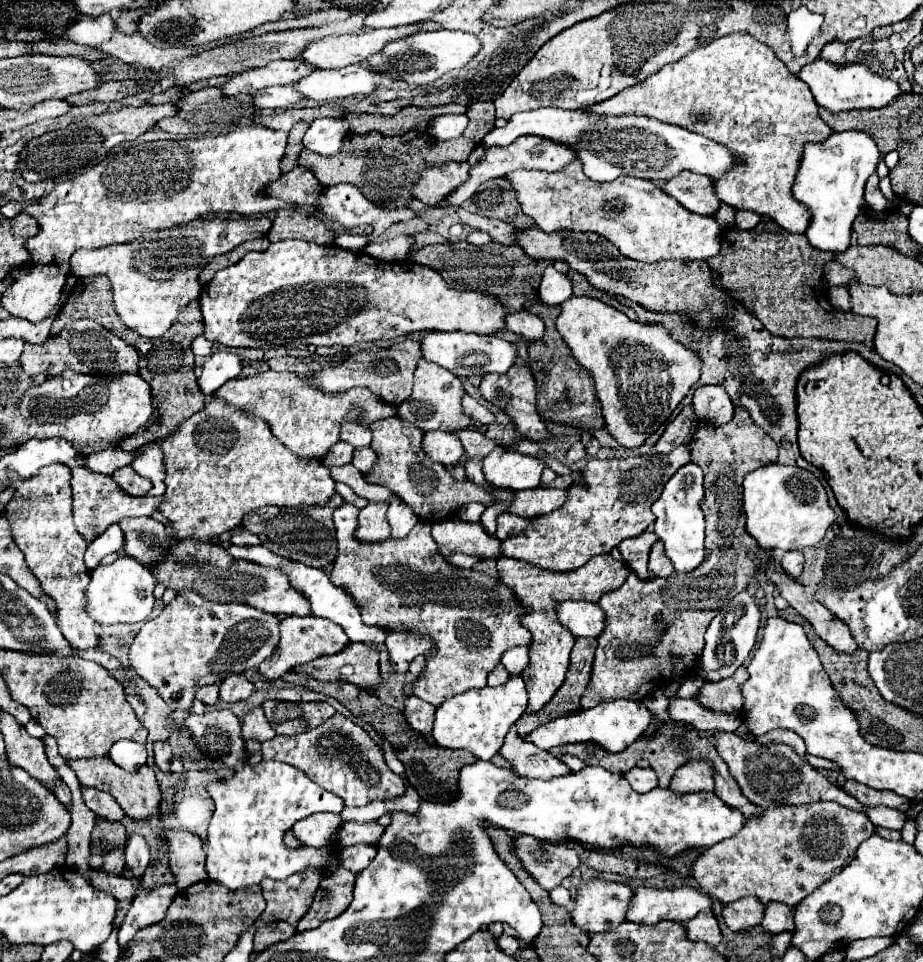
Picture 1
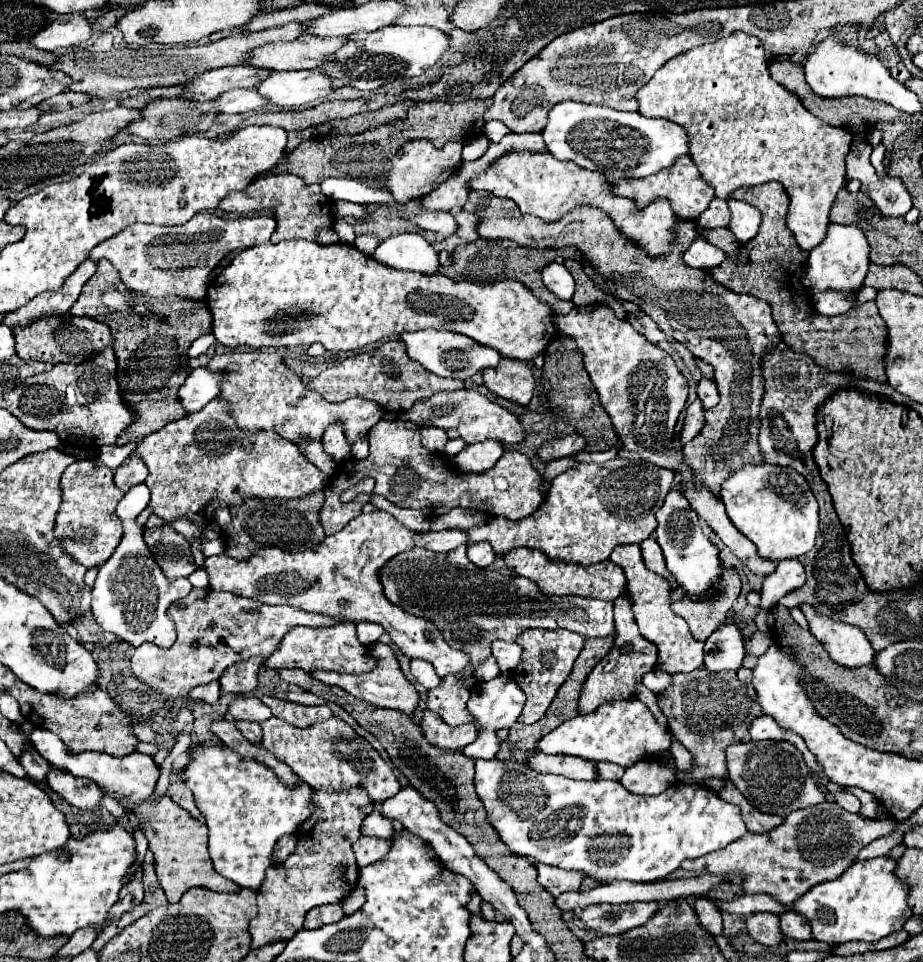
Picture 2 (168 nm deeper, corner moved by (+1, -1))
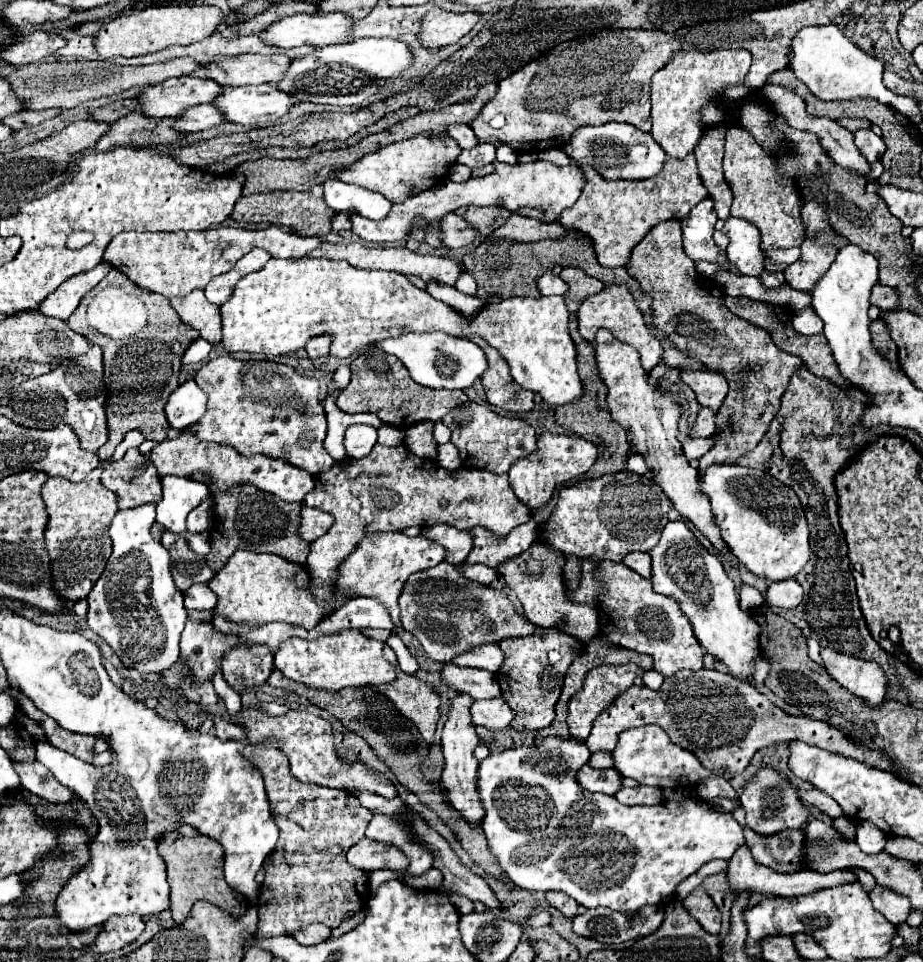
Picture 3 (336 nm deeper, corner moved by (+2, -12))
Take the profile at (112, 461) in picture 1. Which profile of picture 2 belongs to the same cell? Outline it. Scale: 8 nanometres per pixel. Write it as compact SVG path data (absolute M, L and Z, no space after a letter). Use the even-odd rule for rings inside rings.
M215 398L211 404L201 408L199 412L187 414L181 420L175 420L163 426L159 432L143 438L133 452L137 454L149 468L149 490L151 490L151 508L157 516L161 516L167 524L171 518L191 518L191 522L211 524L213 514L219 506L235 506L243 498L301 498L315 490L323 490L329 476L323 474L317 466L313 466L307 458L303 458L301 450L275 432L259 432L259 434L243 434L237 430L235 422L231 422L231 414L227 414L227 406Z

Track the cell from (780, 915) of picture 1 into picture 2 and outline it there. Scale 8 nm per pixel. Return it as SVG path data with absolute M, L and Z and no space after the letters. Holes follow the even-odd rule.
M787 912L781 918L781 930L787 938L795 938L795 940L811 940L811 924L807 922L807 918L795 914L795 912Z

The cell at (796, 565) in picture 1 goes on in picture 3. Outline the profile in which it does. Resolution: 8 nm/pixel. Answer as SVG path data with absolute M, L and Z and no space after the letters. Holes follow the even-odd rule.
M796 579L776 581L766 589L766 605L780 609L794 609L804 597L804 589Z

